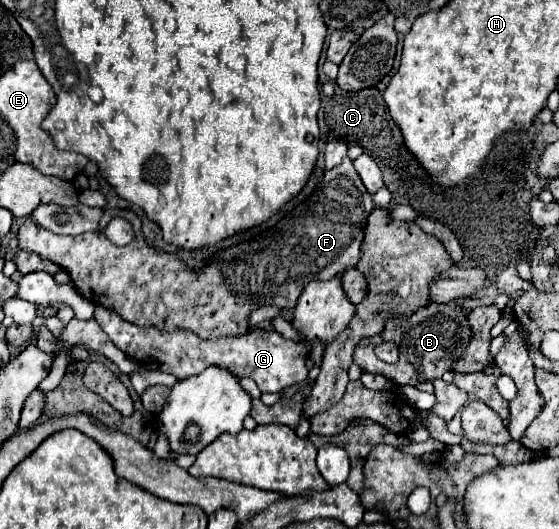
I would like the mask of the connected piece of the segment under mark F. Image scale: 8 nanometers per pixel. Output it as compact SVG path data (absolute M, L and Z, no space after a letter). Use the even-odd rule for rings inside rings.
M344 140L328 142L324 156L326 172L322 186L306 202L284 216L274 230L252 238L248 250L244 250L246 244L228 248L198 272L188 270L178 258L150 248L144 242L140 218L130 210L118 208L104 212L100 228L114 216L126 218L134 228L134 240L126 246L114 246L100 232L60 236L44 230L30 216L20 224L18 246L66 268L72 284L88 302L112 308L122 320L136 326L168 332L172 328L186 328L206 340L242 336L248 332L248 316L252 310L266 304L292 308L308 282L316 278L330 280L346 268L354 268L360 258L366 218L374 208L372 196L348 158L348 144ZM334 214L340 216L340 222L330 220Z

